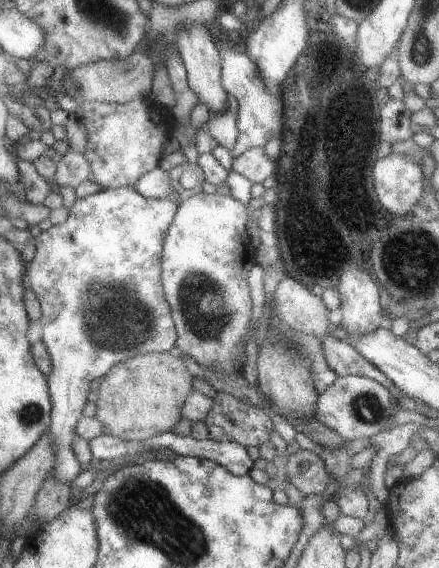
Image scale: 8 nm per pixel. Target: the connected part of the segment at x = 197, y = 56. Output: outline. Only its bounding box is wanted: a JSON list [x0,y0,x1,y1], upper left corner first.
[176,26,227,114]

